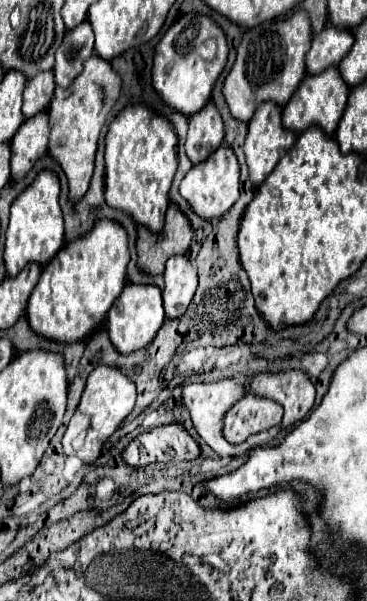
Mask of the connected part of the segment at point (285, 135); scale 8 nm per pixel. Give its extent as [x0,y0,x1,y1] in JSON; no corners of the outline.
[243,101,297,187]

